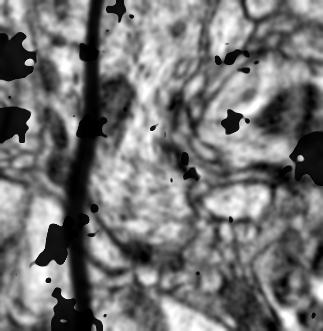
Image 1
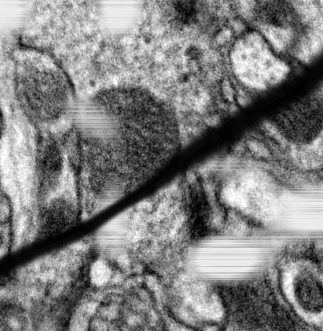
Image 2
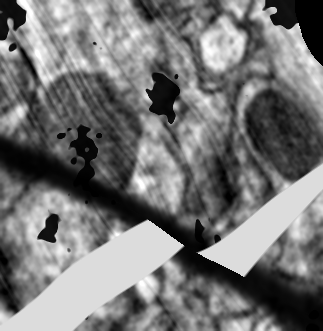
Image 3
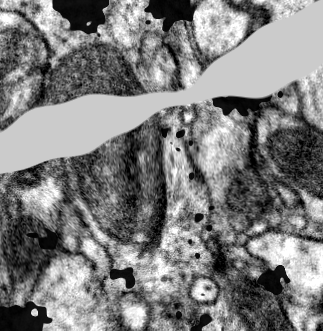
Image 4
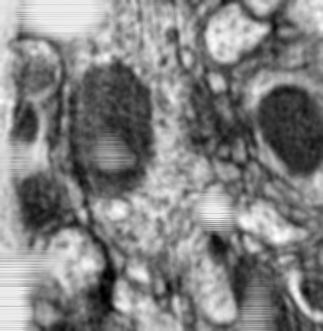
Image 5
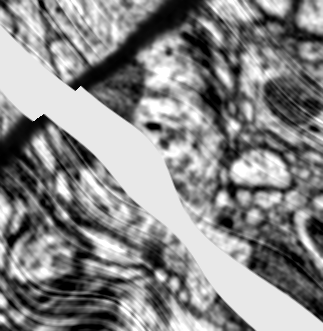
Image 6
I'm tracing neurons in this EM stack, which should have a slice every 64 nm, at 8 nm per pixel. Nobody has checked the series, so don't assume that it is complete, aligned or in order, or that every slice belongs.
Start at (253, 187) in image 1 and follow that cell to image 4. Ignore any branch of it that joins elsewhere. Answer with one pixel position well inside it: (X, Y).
(319, 275)

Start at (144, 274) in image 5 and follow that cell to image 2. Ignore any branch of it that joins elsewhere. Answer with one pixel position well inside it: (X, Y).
(128, 264)

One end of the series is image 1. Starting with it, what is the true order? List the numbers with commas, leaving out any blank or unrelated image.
1, 6, 5, 2, 3, 4

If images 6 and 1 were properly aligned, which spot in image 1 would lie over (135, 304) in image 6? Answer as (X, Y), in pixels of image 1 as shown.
(111, 318)

